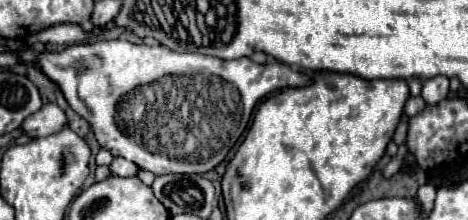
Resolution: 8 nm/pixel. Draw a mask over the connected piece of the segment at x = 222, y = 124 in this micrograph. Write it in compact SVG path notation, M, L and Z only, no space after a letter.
M118 38L118 40L100 40L100 42L92 42L92 44L76 44L76 46L70 46L62 52L34 52L34 50L22 50L18 52L18 56L24 60L24 62L40 62L42 66L42 72L54 80L60 90L64 92L68 104L72 106L74 112L78 112L92 128L98 144L108 150L112 156L122 156L134 164L138 164L142 170L150 170L154 174L204 174L212 168L216 168L228 154L228 150L236 144L238 136L242 136L242 132L246 130L248 126L248 120L250 120L250 114L254 110L254 106L258 104L258 100L262 100L264 96L268 96L270 92L274 90L282 90L282 88L298 88L298 86L308 86L312 80L300 72L300 70L294 70L292 66L288 64L280 64L280 62L272 62L272 64L256 64L252 62L250 58L238 58L238 60L222 60L222 58L216 58L216 56L204 56L204 54L192 54L192 52L174 52L162 44L154 44L154 46L146 46L146 44L132 44L124 38Z

